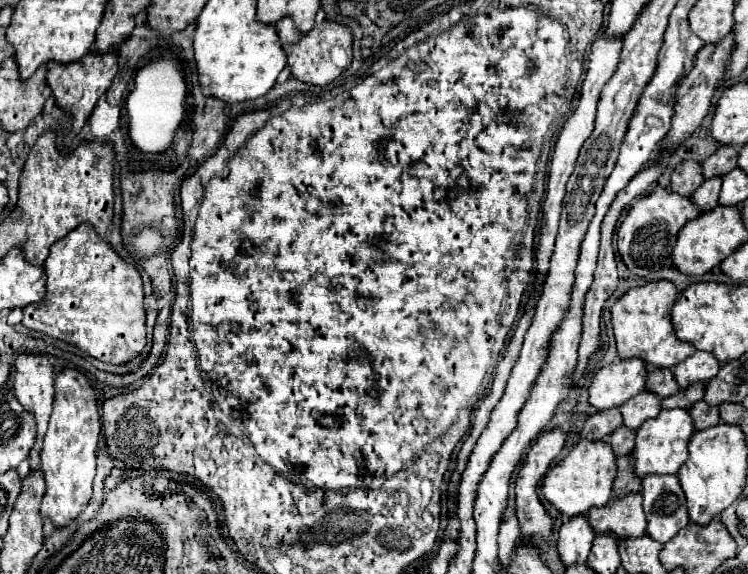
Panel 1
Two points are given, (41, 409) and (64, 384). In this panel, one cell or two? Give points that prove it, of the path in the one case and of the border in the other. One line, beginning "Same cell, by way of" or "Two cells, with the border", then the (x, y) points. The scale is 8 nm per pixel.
Two cells, with the border (40, 470), (40, 452), (42, 449), (45, 433), (48, 429), (48, 424), (52, 413), (52, 404), (54, 401), (55, 375)

